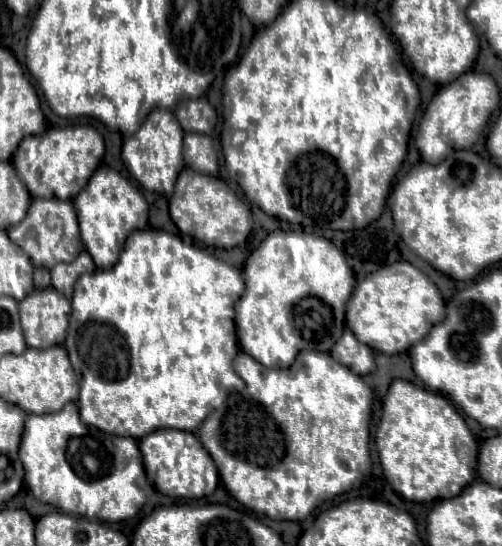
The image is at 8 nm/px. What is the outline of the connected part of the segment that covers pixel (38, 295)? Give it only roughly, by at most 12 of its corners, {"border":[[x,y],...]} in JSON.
{"border":[[53,288],[19,302],[31,348],[65,342],[71,302]]}

